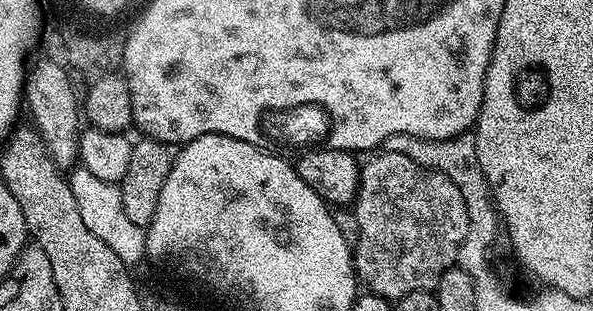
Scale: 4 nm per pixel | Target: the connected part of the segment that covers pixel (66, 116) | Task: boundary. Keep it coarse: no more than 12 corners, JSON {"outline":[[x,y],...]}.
{"outline":[[39,59],[23,98],[57,169],[78,165],[83,118],[70,71]]}

